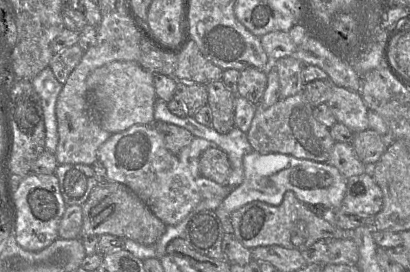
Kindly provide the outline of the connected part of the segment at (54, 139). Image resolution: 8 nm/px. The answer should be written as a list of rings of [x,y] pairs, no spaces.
[[[49,66],[43,69],[31,82],[41,99],[45,126],[45,150],[55,154],[59,139],[56,101],[63,84],[56,79]]]

